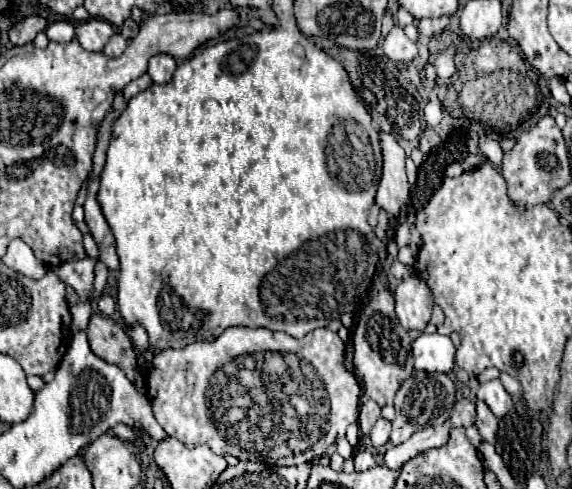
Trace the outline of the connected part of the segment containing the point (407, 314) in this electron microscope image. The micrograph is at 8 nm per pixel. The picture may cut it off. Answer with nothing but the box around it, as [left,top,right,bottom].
[394,276,432,332]

